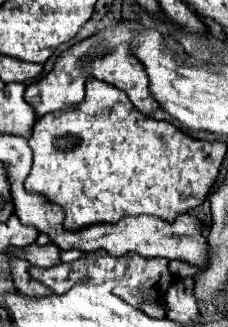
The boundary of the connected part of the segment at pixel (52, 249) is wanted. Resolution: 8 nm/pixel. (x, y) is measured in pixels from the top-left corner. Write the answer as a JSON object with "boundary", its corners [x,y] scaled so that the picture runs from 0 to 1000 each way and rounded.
{"boundary":[[[237,740],[202,746],[202,752],[167,752],[140,746],[123,758],[96,758],[70,771],[88,789],[114,789],[140,813],[175,813],[175,820],[228,820],[246,807],[263,807],[263,758],[246,758]]]}

